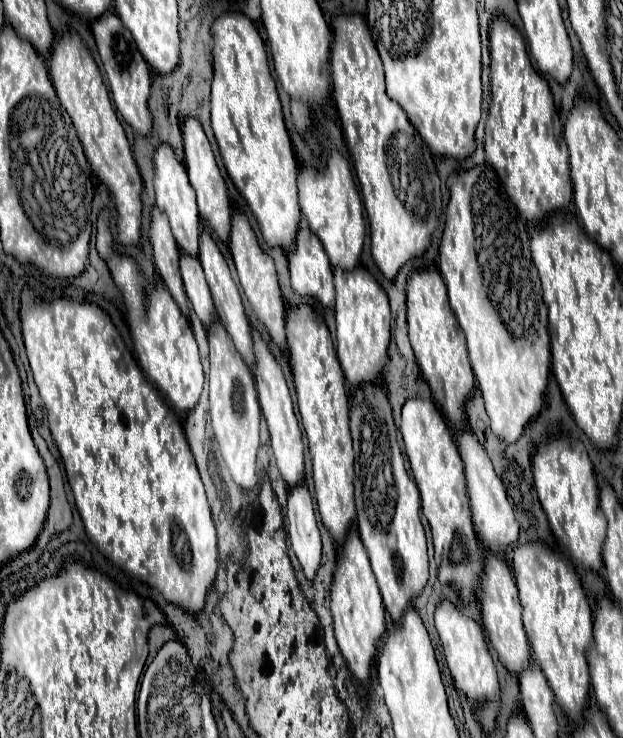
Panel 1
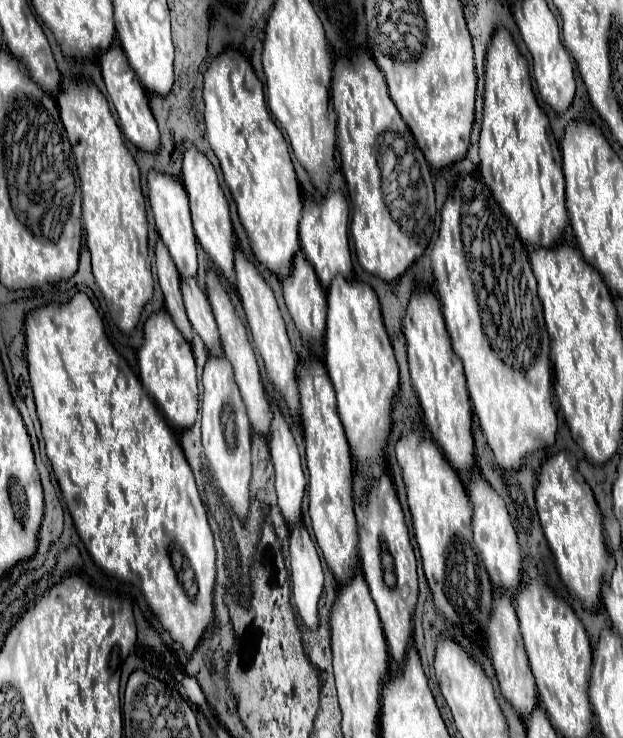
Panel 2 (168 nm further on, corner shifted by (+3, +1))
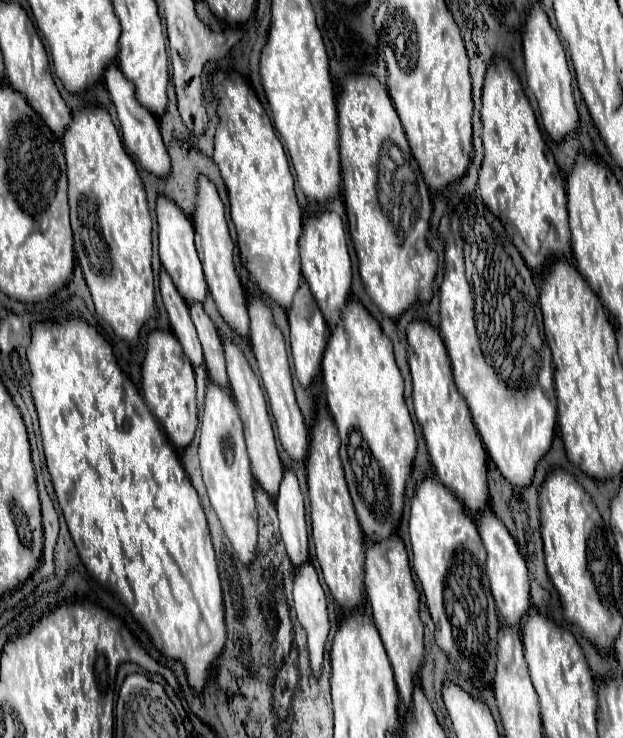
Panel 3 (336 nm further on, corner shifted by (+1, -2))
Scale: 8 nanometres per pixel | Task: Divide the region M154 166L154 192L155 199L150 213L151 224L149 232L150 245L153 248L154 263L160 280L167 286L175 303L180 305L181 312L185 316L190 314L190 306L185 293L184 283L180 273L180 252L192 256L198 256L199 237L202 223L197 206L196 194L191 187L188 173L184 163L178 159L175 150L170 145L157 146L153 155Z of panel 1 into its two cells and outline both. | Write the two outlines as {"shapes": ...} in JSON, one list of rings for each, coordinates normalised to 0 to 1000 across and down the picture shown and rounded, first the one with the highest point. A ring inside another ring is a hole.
{"shapes":[[[[258,195],[252,198],[246,210],[247,225],[247,260],[246,278],[252,279],[265,290],[274,306],[274,314],[281,320],[289,341],[308,347],[318,347],[319,321],[324,302],[316,279],[315,263],[307,253],[302,234],[295,221],[286,215],[281,203],[273,196]]],[[[246,279],[239,314],[241,332],[246,336],[247,356],[257,379],[268,388],[281,411],[289,413],[297,428],[305,425],[305,415],[297,397],[295,383],[289,370],[289,337],[274,314],[268,294],[252,279]]]]}

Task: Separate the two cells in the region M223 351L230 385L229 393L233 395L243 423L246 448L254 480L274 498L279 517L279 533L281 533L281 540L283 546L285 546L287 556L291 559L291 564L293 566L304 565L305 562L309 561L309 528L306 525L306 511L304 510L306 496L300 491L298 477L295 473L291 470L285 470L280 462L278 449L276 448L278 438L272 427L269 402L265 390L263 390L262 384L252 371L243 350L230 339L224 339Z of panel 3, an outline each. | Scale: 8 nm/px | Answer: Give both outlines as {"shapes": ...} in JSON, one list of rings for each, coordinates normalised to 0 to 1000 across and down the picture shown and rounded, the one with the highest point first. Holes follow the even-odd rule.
{"shapes":[[[[360,459],[358,476],[369,522],[368,533],[374,535],[390,573],[395,607],[398,610],[408,650],[414,653],[419,661],[425,663],[437,675],[441,675],[441,671],[446,669],[457,636],[449,626],[449,619],[446,619],[446,608],[443,607],[446,593],[437,579],[437,564],[433,561],[432,545],[425,528],[422,528],[421,520],[417,520],[408,503],[404,503],[401,492],[398,486],[395,486],[395,482],[392,482],[393,480],[384,467],[377,467],[369,459]]],[[[456,637],[446,669],[440,675],[448,701],[448,722],[470,767],[483,767],[496,760],[496,715],[488,691],[491,672],[482,665],[478,654],[478,646],[470,638]]]]}

